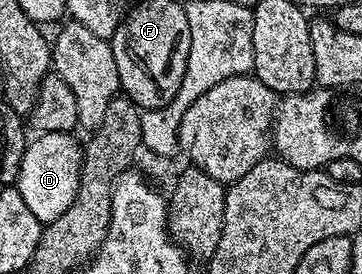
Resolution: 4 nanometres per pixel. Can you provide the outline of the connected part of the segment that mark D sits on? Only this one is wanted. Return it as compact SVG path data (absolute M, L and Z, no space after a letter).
M40 133L26 145L18 181L30 211L43 224L54 222L74 202L81 182L84 147L74 133Z

